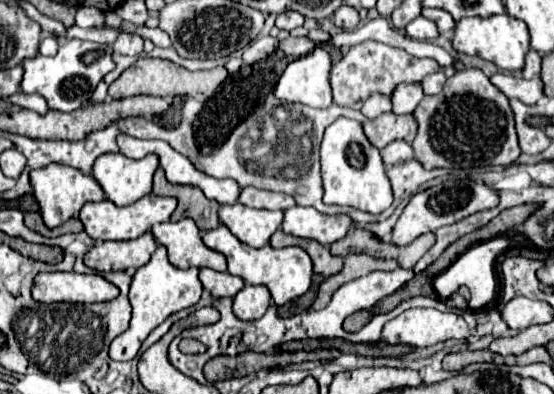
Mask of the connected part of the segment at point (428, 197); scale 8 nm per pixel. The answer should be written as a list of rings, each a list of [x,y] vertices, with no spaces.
[[[447,180],[445,184],[417,192],[409,200],[409,204],[405,206],[403,214],[399,216],[393,228],[393,244],[397,246],[411,244],[415,238],[419,238],[425,232],[435,232],[441,226],[455,224],[475,212],[495,208],[497,204],[499,204],[499,194],[489,186],[485,186],[481,180]]]

